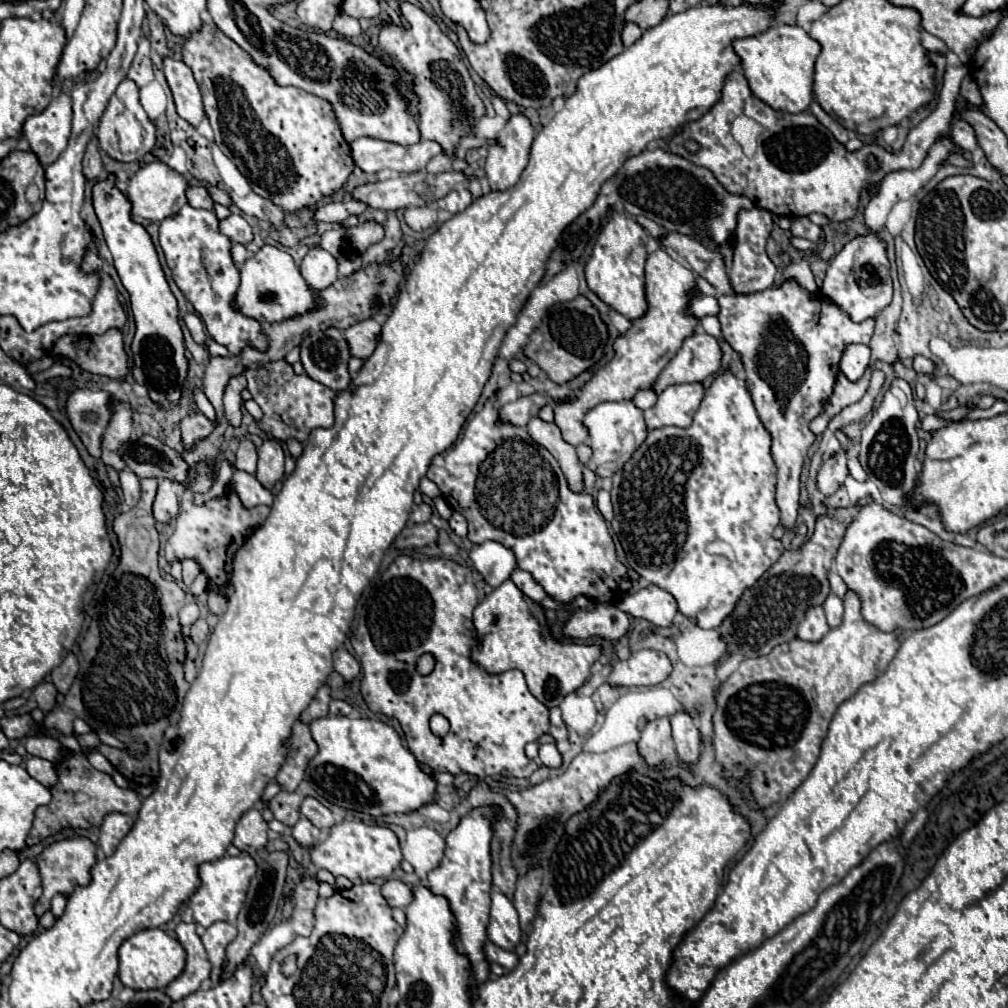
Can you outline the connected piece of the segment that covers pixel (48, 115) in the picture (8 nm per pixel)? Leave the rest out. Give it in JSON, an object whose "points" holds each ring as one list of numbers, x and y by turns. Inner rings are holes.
{"points":[[62,90,40,114,34,114,24,124,24,138,30,142,32,152,48,166,66,148,72,124,72,100]]}

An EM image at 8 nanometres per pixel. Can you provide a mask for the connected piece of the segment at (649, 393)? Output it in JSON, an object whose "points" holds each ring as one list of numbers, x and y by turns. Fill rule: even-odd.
{"points":[[650,388,650,390,640,390,636,396,634,396,634,400,632,400,640,410,648,410,650,406,654,406,654,402,656,402,656,394,654,394,654,390]]}

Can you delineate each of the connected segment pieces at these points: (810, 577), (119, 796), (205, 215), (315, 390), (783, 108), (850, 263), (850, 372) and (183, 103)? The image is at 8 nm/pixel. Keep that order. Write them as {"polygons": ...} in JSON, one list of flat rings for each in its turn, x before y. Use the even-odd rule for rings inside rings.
{"polygons":[[[848,506,848,508,832,508,826,514,820,514,816,518,816,528,812,532,812,536,806,540,806,544,802,544,796,550,784,550,784,554,756,580,754,586,746,588,744,594,740,596,740,600,736,602,734,610,724,618,724,622,718,626,720,638,726,644,726,656,744,656,744,658,758,658,758,656,766,656,772,652,772,648,790,642,798,636,798,624,802,622,804,614,808,608,812,606,822,606,826,596,830,594,830,584,828,584,828,570,832,566,832,560,836,556,836,550,840,548,846,528,850,526,850,522,856,518,860,506]],[[68,754,60,764,56,764,58,770,58,784,50,788,52,802,50,810,38,808,34,828,30,832,28,846,42,842,48,836,54,836,56,832,64,828,94,828,102,824,102,818,110,812,122,812,122,814,136,814,140,808,140,796,134,790,122,790,114,784,114,780,96,770,84,756,80,754]],[[190,204,182,206,178,214,168,216,160,222,160,246,164,250,166,264,170,268,172,280,182,290,182,294,188,298,188,302,194,306,202,322,206,324,208,334,222,346,228,348,232,356,240,356,240,352,250,346,260,352,268,350,268,338,262,332,262,324,254,318,244,316,236,304,236,290,240,284,240,274,232,262,230,248,232,242,220,234,218,230,218,218,210,210,192,208],[206,248,218,248,218,252,210,254,208,260,202,260,202,250]],[[286,360,272,362,264,370,244,370,244,376,248,380,252,398,262,408,262,418,256,424,276,440,286,442,288,438,296,438,298,442,306,442,314,428,326,428,334,424,336,392,312,380,308,374,294,374]],[[774,24,766,32,750,38,738,38,732,42,736,54,742,58,742,70,754,96,762,98,768,106,780,112,804,112,812,98,814,82,814,62,822,46,812,40,802,28,788,24]],[[868,232,864,236,854,236,830,262,824,284,820,288,822,298,836,304,844,314,850,316,852,322,864,322,874,318,880,310,884,310,892,300,892,276,890,262,886,256,886,242,878,236,878,232],[868,272,868,282,864,274]],[[850,344,840,360,840,370,850,378,850,380,858,380,866,366,870,364,870,348,864,344]],[[166,58,164,74,166,74,168,86,174,96,178,116,196,128,202,122,202,118,206,116,206,112,204,112,202,96,198,92,198,84,192,76,192,70,184,62]]]}

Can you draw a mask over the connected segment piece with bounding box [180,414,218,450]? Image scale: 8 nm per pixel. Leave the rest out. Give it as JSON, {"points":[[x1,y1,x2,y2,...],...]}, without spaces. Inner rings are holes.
{"points":[[202,414,186,416,186,418,182,420,182,424,180,424,182,440,184,440,186,450,194,448,194,442,196,442,196,440,206,438,206,436,214,430,214,426,216,426,216,424,218,424,218,422,210,422,210,420,208,420,206,416,202,416]]}

